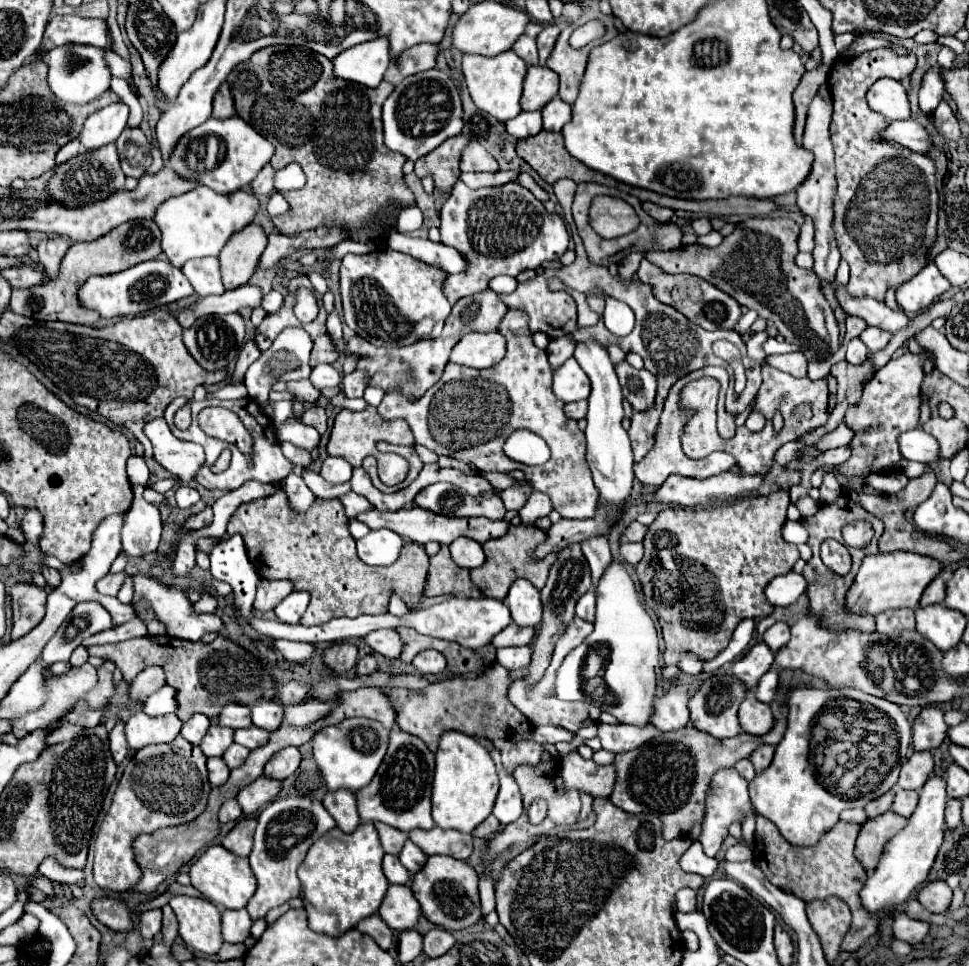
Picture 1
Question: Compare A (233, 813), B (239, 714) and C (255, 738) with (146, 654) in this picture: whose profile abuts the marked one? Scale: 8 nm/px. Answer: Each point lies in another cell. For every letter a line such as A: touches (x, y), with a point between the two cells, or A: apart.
A: apart
B: touches (232, 702)
C: apart

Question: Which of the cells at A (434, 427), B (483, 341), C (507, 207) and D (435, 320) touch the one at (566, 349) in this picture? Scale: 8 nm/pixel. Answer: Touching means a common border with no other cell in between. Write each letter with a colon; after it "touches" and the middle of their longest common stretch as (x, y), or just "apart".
A: touches (548, 360)
B: apart
C: apart
D: apart

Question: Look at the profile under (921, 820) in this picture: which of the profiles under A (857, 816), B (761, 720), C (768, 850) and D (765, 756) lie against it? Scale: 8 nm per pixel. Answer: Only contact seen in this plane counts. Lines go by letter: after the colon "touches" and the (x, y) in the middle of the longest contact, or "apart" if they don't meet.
A: apart
B: apart
C: touches (860, 900)
D: apart

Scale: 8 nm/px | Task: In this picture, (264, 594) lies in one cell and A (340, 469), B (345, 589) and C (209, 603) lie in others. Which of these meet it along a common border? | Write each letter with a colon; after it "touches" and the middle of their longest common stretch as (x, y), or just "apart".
A: apart
B: touches (280, 579)
C: apart

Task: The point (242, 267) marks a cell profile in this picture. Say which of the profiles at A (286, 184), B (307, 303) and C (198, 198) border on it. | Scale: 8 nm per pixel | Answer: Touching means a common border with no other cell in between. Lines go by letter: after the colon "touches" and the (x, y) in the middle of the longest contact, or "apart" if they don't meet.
A: apart
B: apart
C: touches (231, 235)

